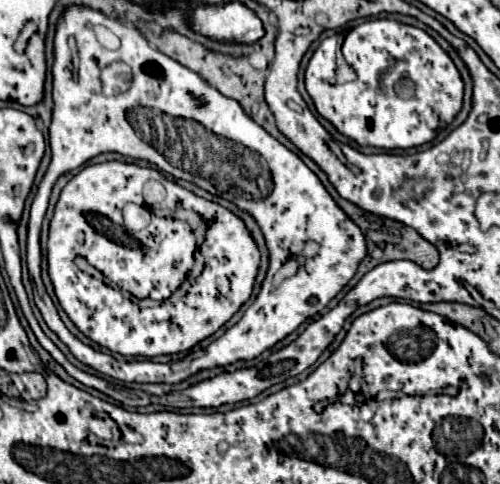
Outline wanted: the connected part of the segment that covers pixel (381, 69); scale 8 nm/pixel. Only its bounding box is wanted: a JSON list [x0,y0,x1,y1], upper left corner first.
[305,20,463,148]

